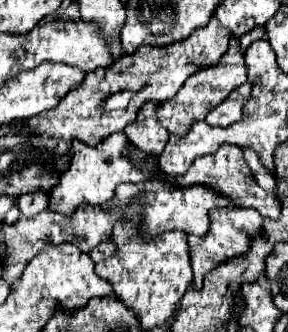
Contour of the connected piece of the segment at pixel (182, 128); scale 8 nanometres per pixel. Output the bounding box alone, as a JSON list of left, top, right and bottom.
[156,38,246,136]

